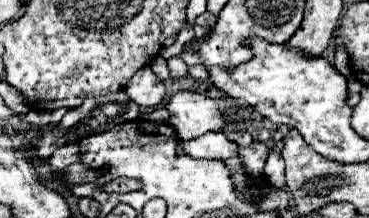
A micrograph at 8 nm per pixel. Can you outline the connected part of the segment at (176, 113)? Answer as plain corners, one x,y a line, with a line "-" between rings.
178,92
168,102
170,124
180,140
192,140
206,132
220,132
226,126
216,102
198,92

